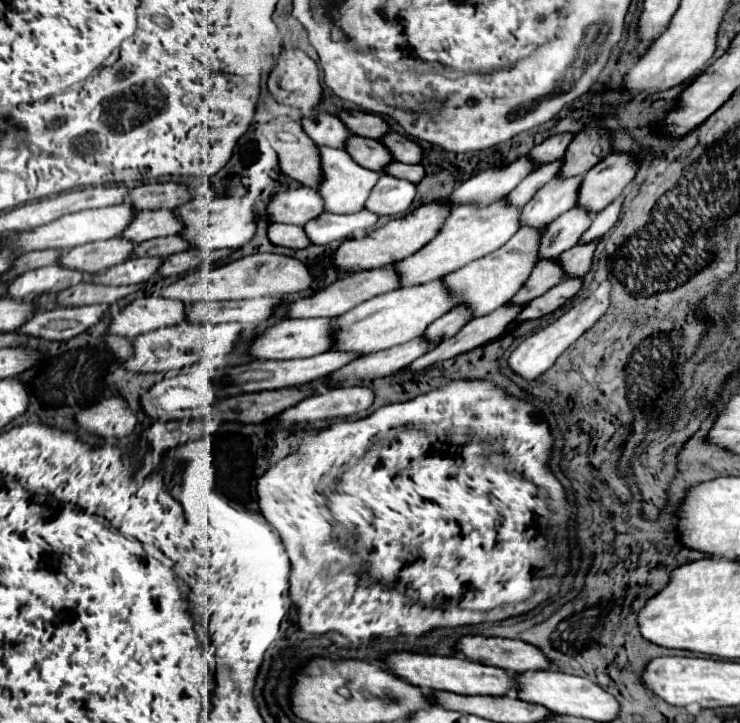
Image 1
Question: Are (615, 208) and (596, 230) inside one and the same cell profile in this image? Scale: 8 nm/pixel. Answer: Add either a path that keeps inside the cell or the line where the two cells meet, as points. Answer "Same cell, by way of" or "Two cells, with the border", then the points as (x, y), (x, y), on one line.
Same cell, by way of (606, 219)

